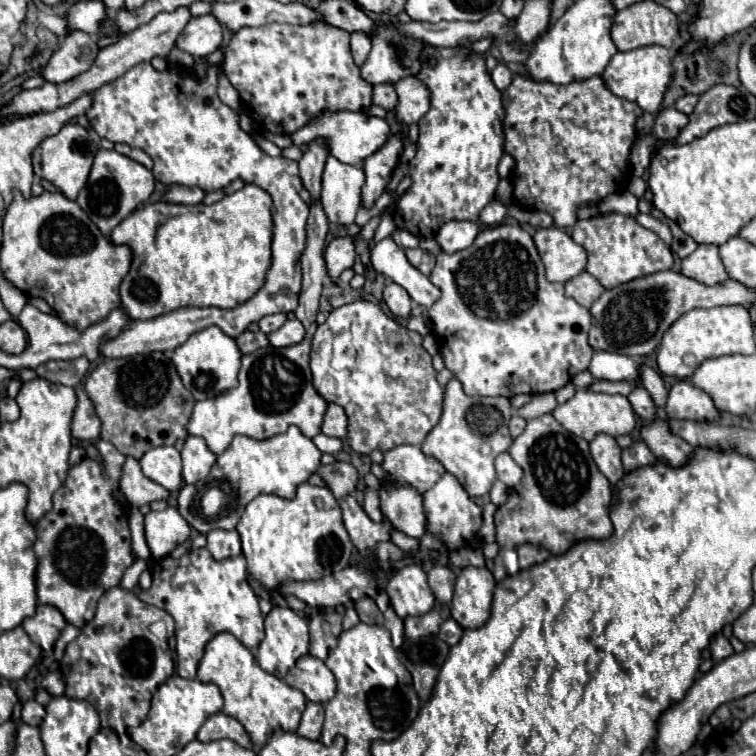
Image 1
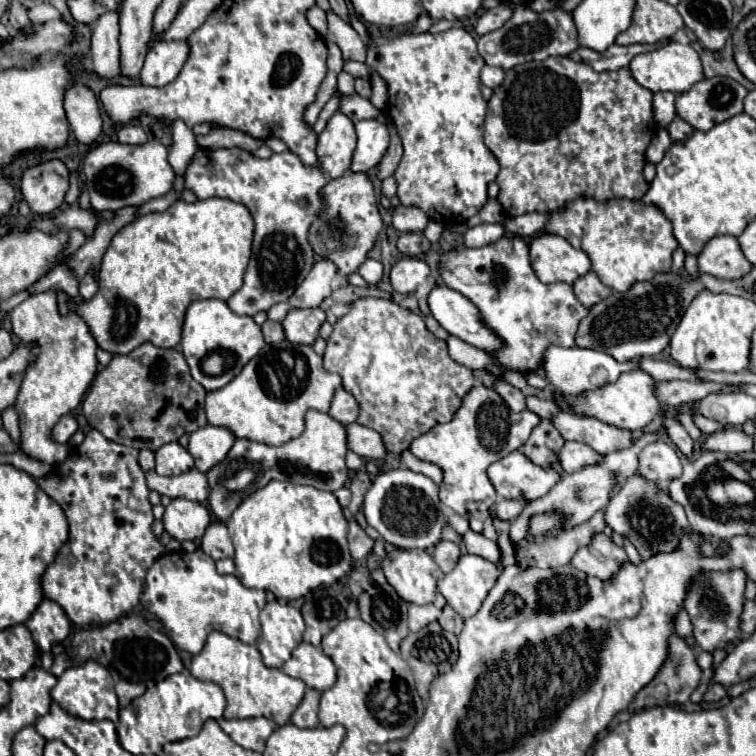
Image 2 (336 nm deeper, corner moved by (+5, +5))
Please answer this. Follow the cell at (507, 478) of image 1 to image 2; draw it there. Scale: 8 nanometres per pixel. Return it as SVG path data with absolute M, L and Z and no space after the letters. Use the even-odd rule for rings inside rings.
M513 451L507 457L489 465L487 475L499 497L521 497L527 501L543 497L559 481L557 471L545 471L531 463L521 451Z

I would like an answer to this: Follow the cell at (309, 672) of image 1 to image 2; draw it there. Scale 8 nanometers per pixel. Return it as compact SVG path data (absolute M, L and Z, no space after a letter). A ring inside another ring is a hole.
M299 643L291 659L283 665L283 673L301 679L309 689L327 691L333 687L337 675L333 661L317 647L309 643Z

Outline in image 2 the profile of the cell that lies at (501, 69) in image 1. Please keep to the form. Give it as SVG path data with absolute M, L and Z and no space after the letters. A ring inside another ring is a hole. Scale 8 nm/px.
M485 65L481 69L481 83L487 85L487 87L497 87L503 83L503 77L505 77L505 71L501 67L491 67L491 65Z

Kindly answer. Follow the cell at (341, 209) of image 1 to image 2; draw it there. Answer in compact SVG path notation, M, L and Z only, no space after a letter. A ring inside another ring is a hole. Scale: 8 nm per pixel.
M339 111L329 119L325 131L317 141L317 159L319 169L331 179L345 175L351 169L351 155L355 151L355 129L353 121Z

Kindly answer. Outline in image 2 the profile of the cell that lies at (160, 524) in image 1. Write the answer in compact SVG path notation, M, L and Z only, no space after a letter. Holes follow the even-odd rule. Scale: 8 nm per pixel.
M173 499L163 515L165 531L177 541L193 541L201 537L209 521L209 509L189 499Z

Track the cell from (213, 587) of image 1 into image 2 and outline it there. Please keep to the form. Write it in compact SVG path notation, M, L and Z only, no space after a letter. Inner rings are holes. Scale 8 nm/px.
M201 549L193 553L187 553L187 551L169 553L167 551L165 555L157 557L151 569L147 571L145 589L141 593L141 603L147 611L155 613L165 623L165 629L169 631L169 637L177 649L197 655L203 649L205 639L211 631L221 631L229 637L235 637L243 643L253 645L261 633L259 613L265 607L265 593L259 589L249 589L241 585L241 581L235 575L219 575L215 569L215 561L209 559L209 555L205 555Z

